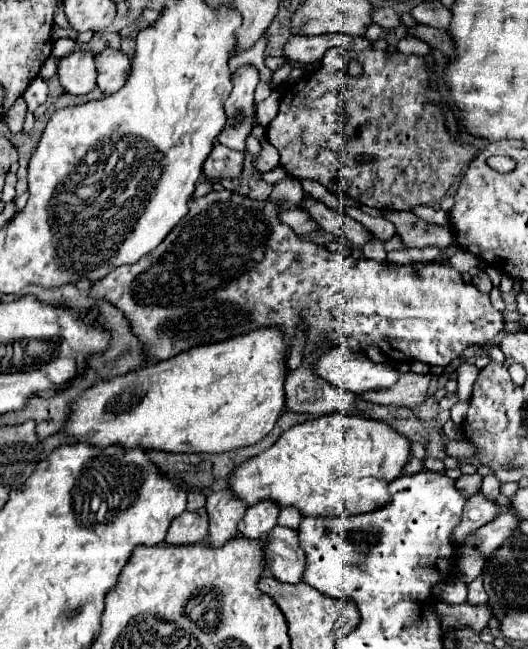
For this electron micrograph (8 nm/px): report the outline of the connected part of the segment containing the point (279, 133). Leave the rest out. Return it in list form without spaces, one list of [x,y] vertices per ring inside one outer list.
[[[331,48],[327,50],[327,54],[323,56],[321,60],[321,66],[317,72],[313,72],[309,78],[303,76],[297,84],[293,84],[293,88],[289,84],[285,84],[281,88],[283,96],[281,96],[281,102],[279,102],[279,114],[277,118],[267,126],[267,140],[279,150],[279,156],[281,156],[281,166],[293,176],[293,178],[309,178],[309,180],[317,180],[319,184],[323,184],[327,190],[333,188],[333,190],[341,190],[347,192],[351,198],[355,198],[359,204],[365,204],[365,206],[373,206],[373,208],[379,208],[379,210],[411,210],[415,206],[433,206],[437,202],[443,202],[441,198],[445,196],[445,192],[451,188],[453,184],[453,178],[457,178],[461,174],[461,170],[477,156],[477,148],[473,148],[471,144],[461,144],[459,136],[457,134],[449,134],[449,130],[443,126],[445,124],[445,116],[443,116],[443,106],[441,104],[435,104],[435,102],[429,102],[423,94],[429,92],[429,68],[425,64],[425,58],[423,56],[407,56],[407,54],[401,54],[401,52],[385,52],[385,50],[367,50],[367,52],[361,52],[361,54],[353,54],[349,52],[349,60],[357,58],[361,64],[363,64],[363,76],[359,80],[351,78],[347,74],[347,60],[345,60],[345,50],[343,48]]]

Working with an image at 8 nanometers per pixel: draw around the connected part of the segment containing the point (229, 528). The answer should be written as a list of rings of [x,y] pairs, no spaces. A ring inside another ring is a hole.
[[[225,484],[219,490],[213,490],[207,498],[207,512],[209,512],[209,538],[211,546],[221,546],[229,538],[237,536],[237,524],[243,520],[247,504],[241,502]]]

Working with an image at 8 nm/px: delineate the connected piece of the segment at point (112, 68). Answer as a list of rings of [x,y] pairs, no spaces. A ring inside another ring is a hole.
[[[105,48],[97,54],[97,86],[103,90],[103,94],[115,94],[121,90],[131,74],[131,58],[123,50]]]

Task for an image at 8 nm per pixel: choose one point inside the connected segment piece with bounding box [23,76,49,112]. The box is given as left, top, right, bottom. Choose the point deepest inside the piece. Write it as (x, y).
(35, 95)

